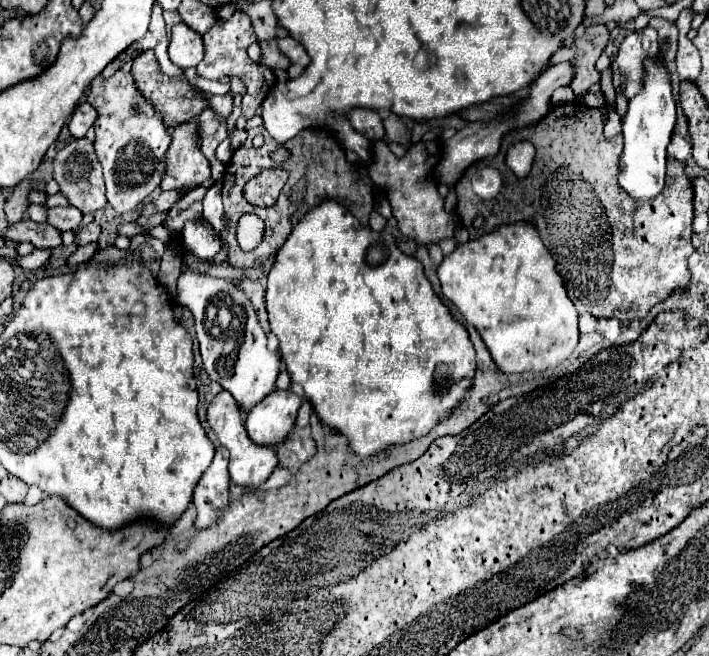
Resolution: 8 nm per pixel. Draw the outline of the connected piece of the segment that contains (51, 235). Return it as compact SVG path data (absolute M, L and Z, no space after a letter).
M24 218L22 222L8 226L8 230L4 232L4 238L10 238L14 242L30 242L36 248L58 248L62 244L60 238L62 232L58 232L58 228L50 226L48 222L32 222L30 218Z

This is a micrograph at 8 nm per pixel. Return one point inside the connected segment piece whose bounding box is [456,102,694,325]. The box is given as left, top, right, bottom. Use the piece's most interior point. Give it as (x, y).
(617, 258)

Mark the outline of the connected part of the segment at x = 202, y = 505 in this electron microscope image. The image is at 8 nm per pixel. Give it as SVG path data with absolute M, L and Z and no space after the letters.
M220 446L214 454L210 468L206 468L202 480L198 480L194 488L192 502L198 508L196 528L202 530L220 516L220 512L228 506L228 488L230 488L228 452L226 448Z

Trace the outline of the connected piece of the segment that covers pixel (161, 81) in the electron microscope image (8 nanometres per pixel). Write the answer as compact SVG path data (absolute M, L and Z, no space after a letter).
M146 50L142 52L140 56L134 58L132 62L132 70L130 74L134 76L136 80L136 86L140 88L140 92L154 104L154 108L158 112L164 114L164 122L166 126L178 126L178 124L184 124L184 122L192 122L202 110L208 108L208 102L204 100L204 96L200 92L196 92L188 80L178 80L178 78L172 78L172 76L166 76L162 70L160 70L160 64L154 56L152 50Z

